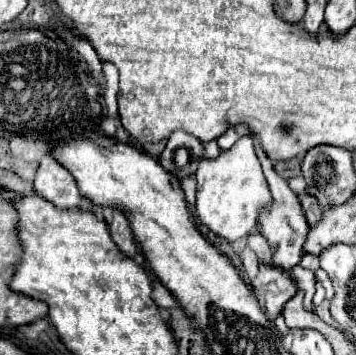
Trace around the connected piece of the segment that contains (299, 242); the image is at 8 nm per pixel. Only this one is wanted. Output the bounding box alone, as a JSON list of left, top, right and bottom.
[254,138,309,268]

